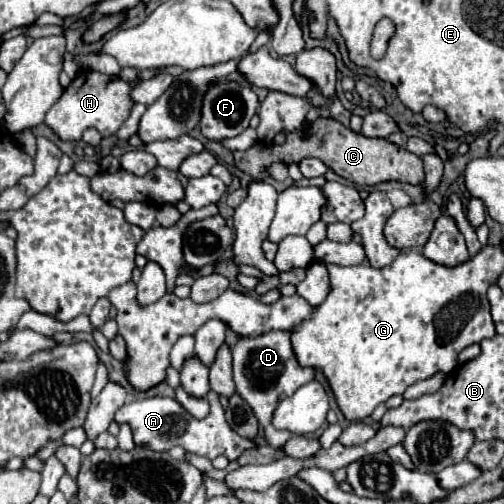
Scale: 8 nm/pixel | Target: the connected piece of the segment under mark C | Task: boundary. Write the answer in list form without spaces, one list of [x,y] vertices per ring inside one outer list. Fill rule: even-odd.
[[[320,117],[312,125],[308,123],[306,127],[292,131],[290,135],[286,135],[286,141],[282,145],[260,141],[246,151],[234,151],[236,167],[254,179],[266,179],[268,167],[276,161],[290,165],[290,163],[300,163],[306,157],[320,159],[336,175],[356,185],[378,185],[384,181],[402,181],[402,183],[412,183],[412,185],[424,183],[424,167],[418,155],[408,153],[406,149],[386,139],[370,139],[370,137],[364,137],[362,133],[354,133],[332,117],[328,119]]]

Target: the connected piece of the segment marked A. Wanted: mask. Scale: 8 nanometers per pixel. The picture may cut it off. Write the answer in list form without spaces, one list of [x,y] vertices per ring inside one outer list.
[[[210,391],[206,397],[210,401],[210,415],[206,419],[194,419],[184,407],[170,397],[152,397],[152,399],[136,399],[128,405],[124,405],[114,421],[118,425],[128,423],[134,435],[136,445],[144,445],[152,451],[170,451],[176,445],[182,445],[188,453],[202,455],[208,459],[214,459],[218,455],[226,455],[230,461],[236,461],[238,455],[256,443],[250,439],[242,439],[224,419],[224,409],[220,405],[220,395],[216,391]]]

